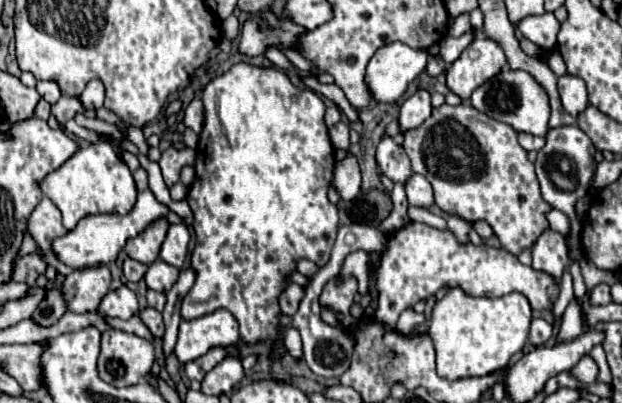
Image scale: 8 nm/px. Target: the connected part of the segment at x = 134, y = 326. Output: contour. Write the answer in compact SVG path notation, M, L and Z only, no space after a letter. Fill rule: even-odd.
M134 315L134 317L128 319L128 321L122 321L122 319L110 319L110 317L106 317L106 321L108 321L114 329L122 329L122 331L126 331L126 333L134 333L134 335L144 337L144 339L148 339L148 341L154 339L152 333L146 329L146 325L138 319L138 315Z

